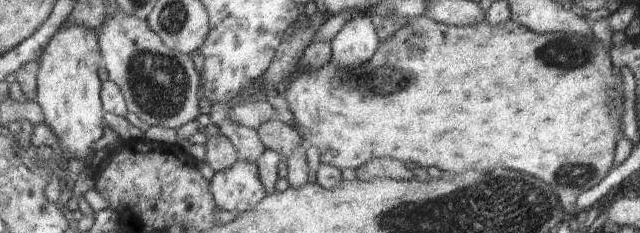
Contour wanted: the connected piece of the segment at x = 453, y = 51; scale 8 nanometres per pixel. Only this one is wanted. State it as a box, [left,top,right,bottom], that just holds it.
[281,16,623,216]

